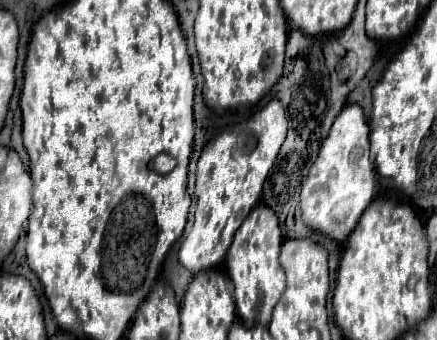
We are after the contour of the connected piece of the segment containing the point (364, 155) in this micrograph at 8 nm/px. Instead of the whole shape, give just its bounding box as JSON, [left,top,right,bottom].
[300,105,376,245]

